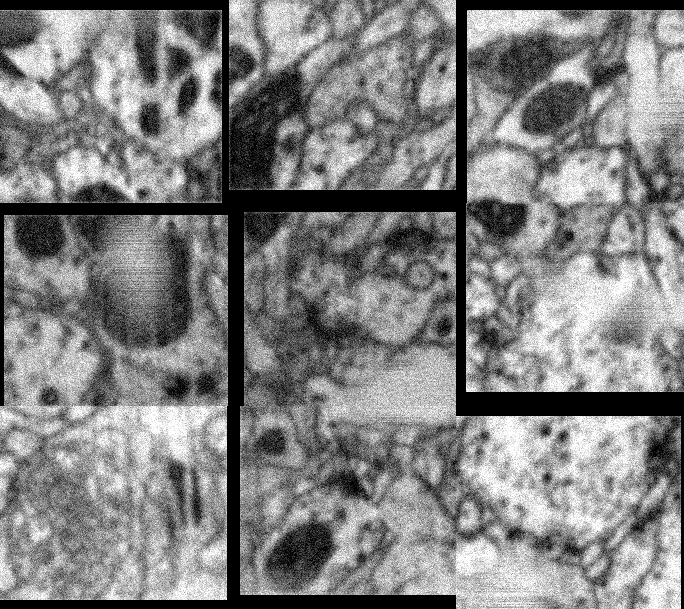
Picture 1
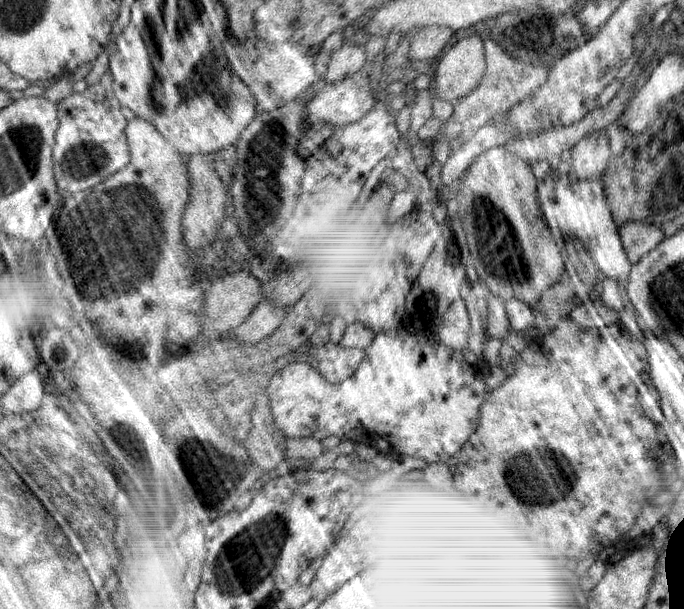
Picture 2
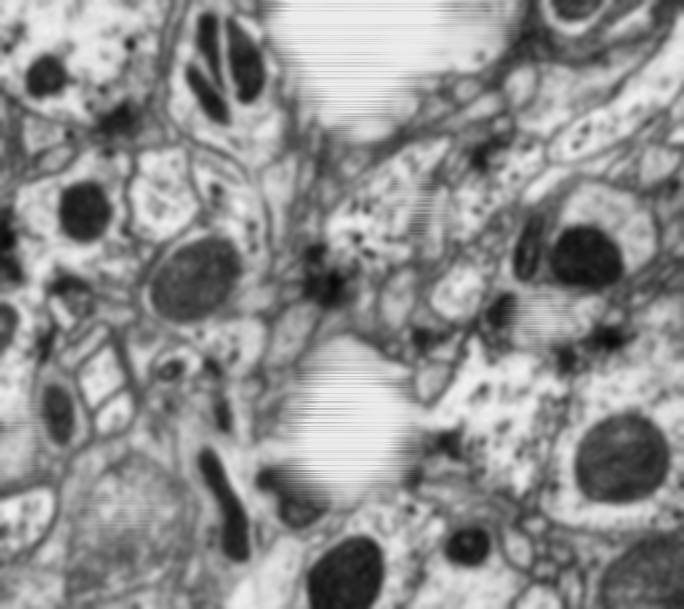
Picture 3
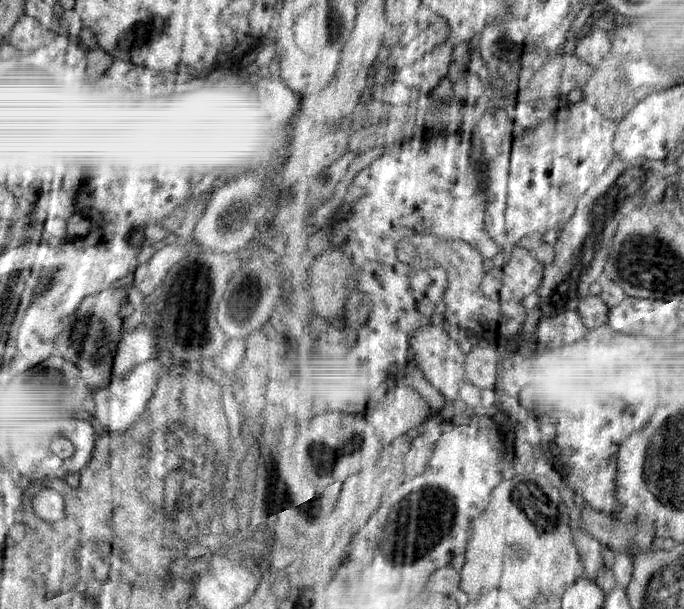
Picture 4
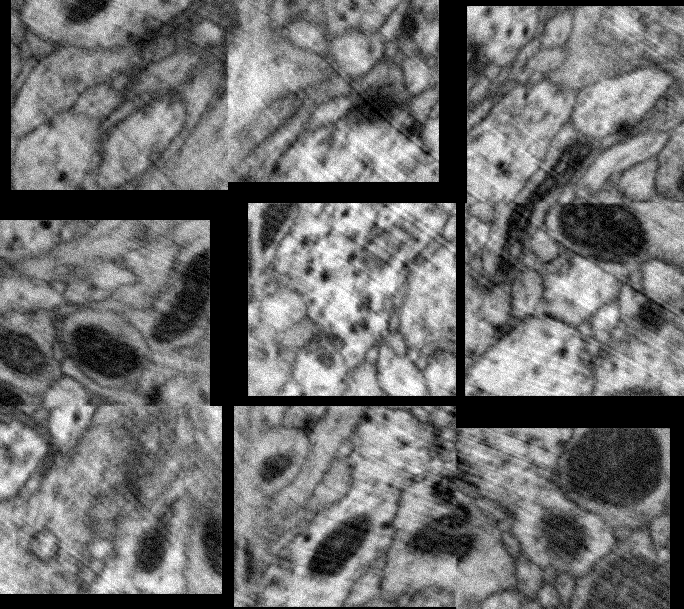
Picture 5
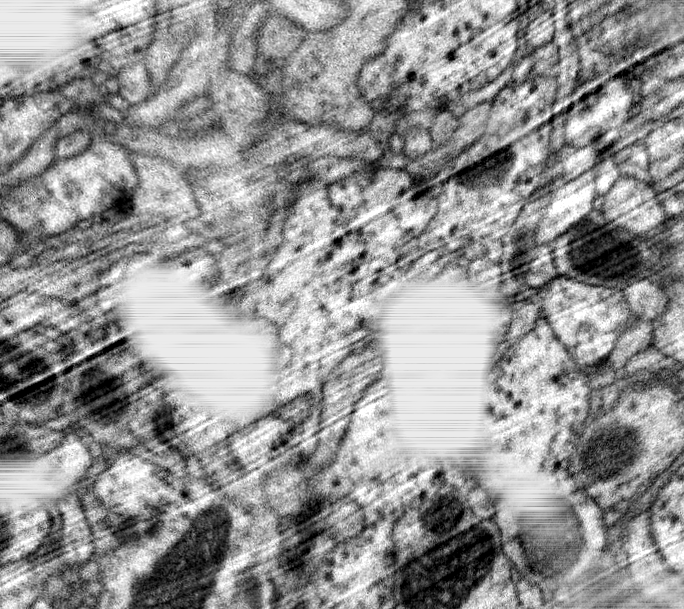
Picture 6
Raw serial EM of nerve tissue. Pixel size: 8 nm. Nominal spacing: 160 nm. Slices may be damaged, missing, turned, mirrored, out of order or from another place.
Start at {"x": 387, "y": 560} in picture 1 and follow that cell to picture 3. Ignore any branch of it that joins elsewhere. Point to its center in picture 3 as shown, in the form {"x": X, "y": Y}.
{"x": 465, "y": 587}

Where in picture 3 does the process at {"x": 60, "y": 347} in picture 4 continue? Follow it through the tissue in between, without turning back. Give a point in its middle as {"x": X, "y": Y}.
{"x": 63, "y": 424}

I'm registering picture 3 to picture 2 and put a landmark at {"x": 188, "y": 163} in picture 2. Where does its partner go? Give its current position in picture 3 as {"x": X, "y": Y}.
{"x": 270, "y": 188}

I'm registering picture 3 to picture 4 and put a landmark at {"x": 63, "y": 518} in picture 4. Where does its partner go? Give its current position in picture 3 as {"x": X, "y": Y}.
{"x": 10, "y": 600}

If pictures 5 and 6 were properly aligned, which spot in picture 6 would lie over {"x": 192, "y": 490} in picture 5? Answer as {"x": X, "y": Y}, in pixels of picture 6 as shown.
{"x": 215, "y": 532}

